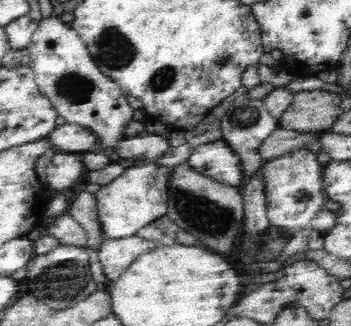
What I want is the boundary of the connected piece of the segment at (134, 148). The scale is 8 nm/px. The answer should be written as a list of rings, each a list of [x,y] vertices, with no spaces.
[[[143,132],[135,137],[123,137],[115,144],[114,154],[124,159],[142,160],[148,163],[157,161],[158,157],[164,155],[169,148],[169,141],[164,137]]]

